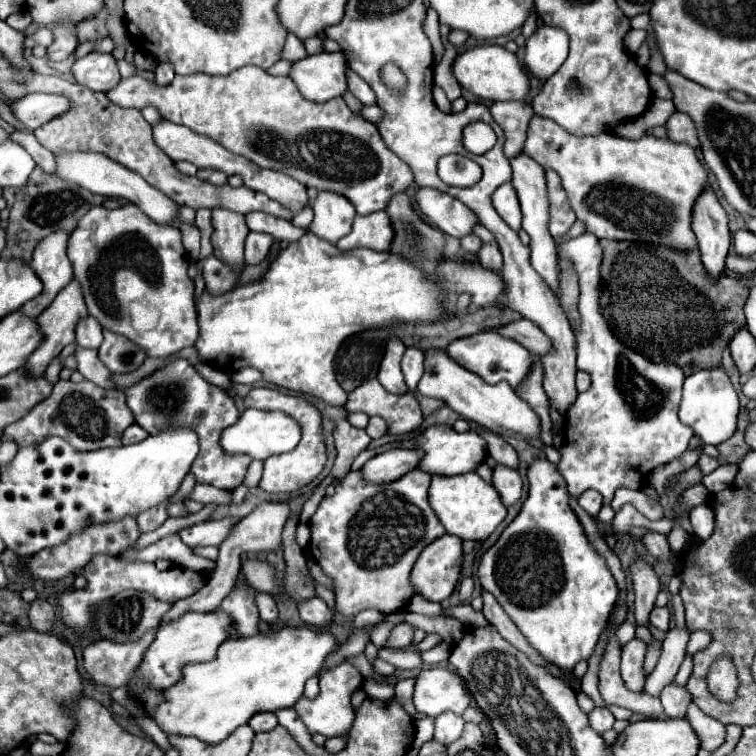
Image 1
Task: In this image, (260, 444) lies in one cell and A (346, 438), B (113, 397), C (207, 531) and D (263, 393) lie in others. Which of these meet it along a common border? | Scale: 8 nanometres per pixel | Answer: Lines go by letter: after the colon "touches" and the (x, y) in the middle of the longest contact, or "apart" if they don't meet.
A: apart
B: apart
C: apart
D: touches (292, 418)

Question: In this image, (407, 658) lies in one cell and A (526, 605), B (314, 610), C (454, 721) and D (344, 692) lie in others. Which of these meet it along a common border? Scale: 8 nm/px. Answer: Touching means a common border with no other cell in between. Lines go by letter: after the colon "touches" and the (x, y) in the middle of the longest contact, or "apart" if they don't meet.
A: apart
B: apart
C: apart
D: apart

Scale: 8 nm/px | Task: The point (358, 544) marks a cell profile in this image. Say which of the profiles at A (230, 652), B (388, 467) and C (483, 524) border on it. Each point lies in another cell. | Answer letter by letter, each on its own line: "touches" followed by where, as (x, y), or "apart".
A: apart
B: touches (388, 481)
C: touches (431, 508)

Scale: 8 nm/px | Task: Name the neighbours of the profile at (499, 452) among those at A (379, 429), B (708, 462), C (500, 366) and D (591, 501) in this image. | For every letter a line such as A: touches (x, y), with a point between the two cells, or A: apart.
A: apart
B: apart
C: apart
D: apart

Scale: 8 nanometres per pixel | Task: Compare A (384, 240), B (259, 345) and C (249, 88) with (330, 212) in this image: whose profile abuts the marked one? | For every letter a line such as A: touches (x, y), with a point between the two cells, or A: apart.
A: touches (349, 230)
B: touches (321, 238)
C: touches (342, 196)

